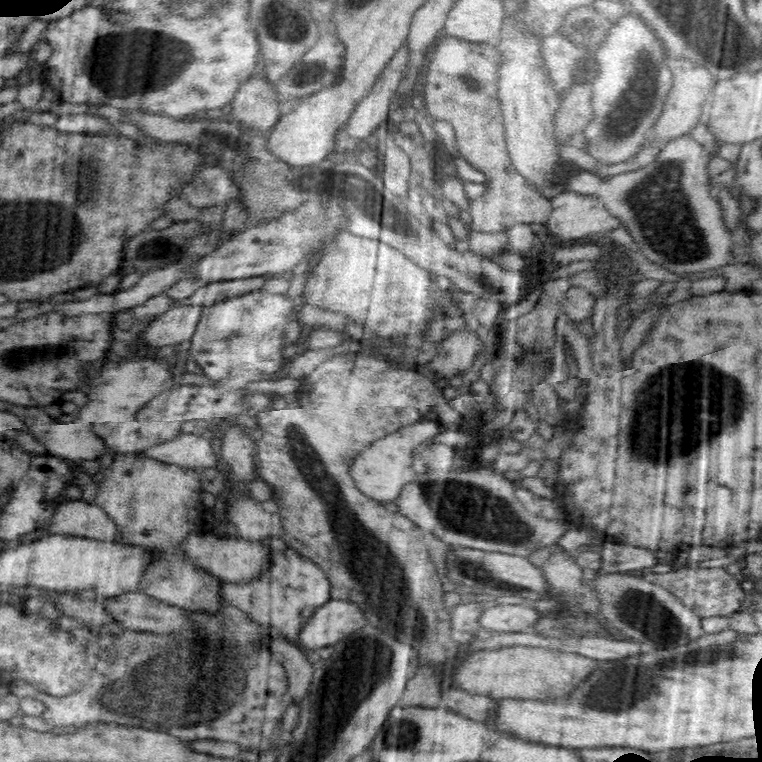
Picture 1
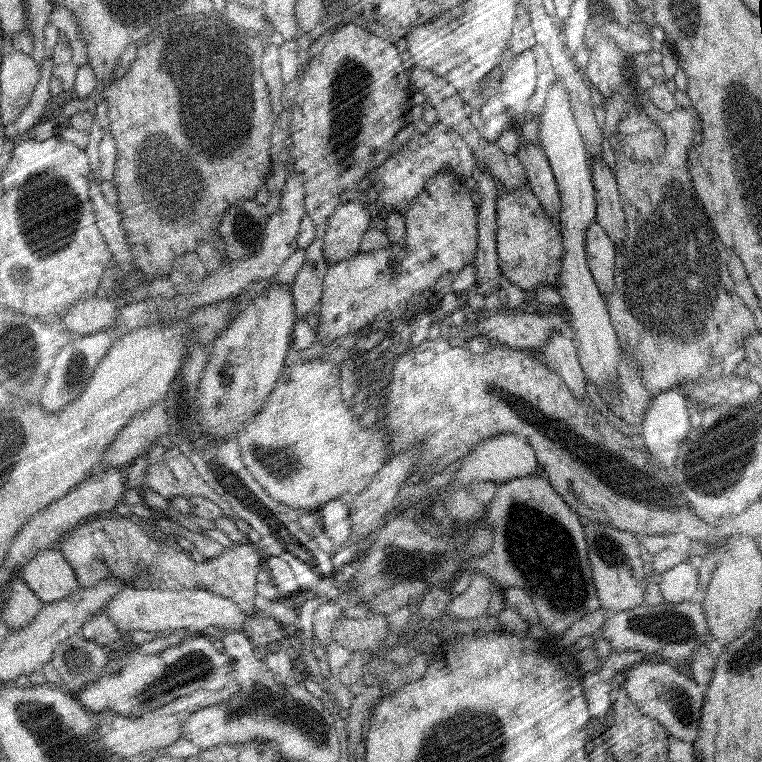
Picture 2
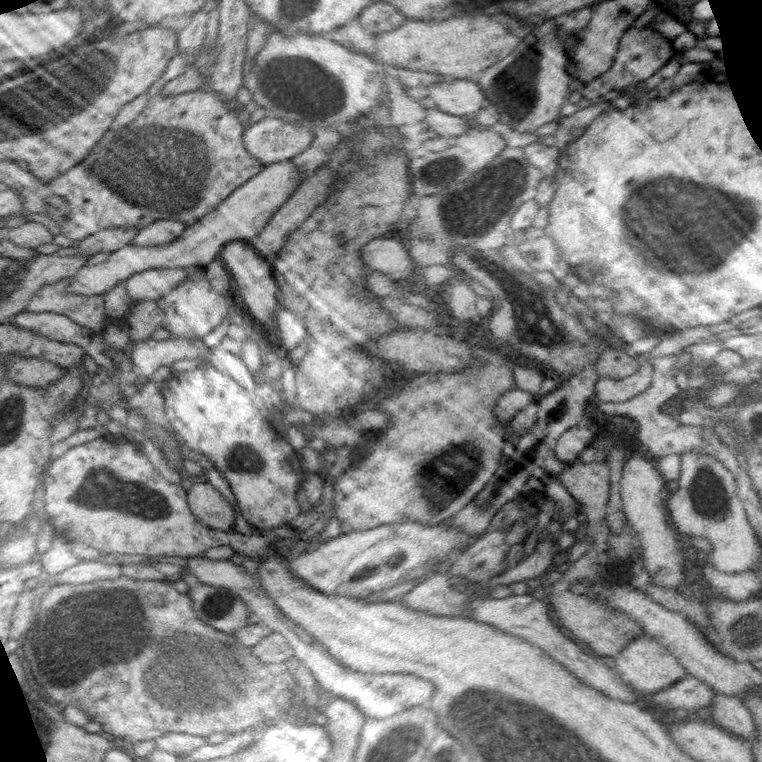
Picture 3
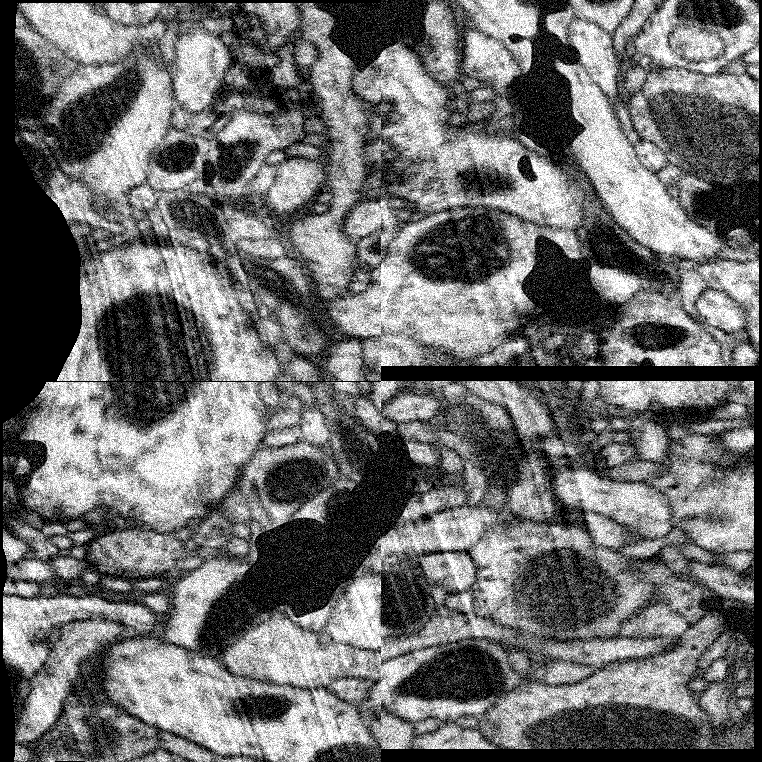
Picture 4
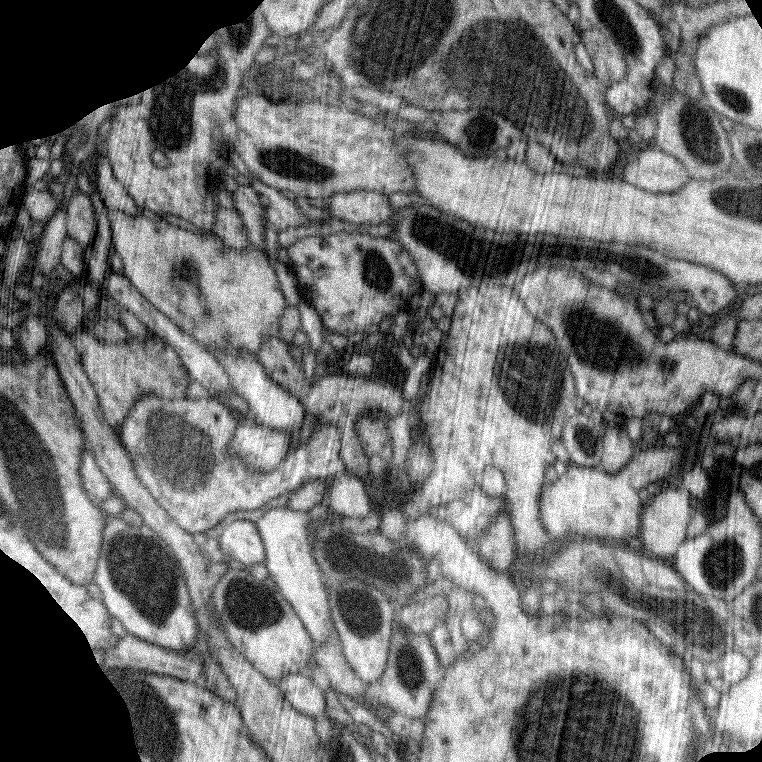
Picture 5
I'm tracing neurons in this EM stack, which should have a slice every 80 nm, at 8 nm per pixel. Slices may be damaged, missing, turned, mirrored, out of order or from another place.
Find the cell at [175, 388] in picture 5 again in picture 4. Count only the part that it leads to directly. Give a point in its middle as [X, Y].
[657, 621]

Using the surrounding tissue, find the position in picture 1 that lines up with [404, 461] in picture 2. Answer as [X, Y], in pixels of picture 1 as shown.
[424, 391]

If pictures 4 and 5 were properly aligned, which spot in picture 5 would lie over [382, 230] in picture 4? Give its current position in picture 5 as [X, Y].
[577, 432]

